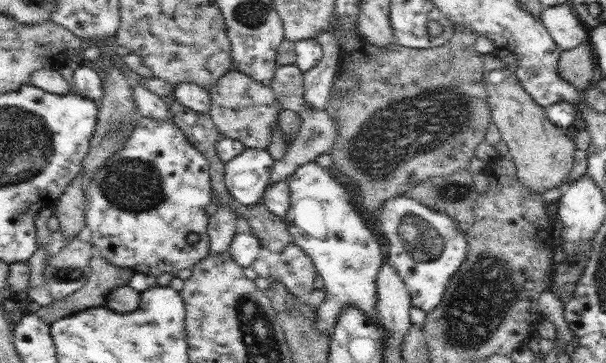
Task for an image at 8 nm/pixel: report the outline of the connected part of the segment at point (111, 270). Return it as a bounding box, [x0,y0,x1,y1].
[36,251,135,325]

